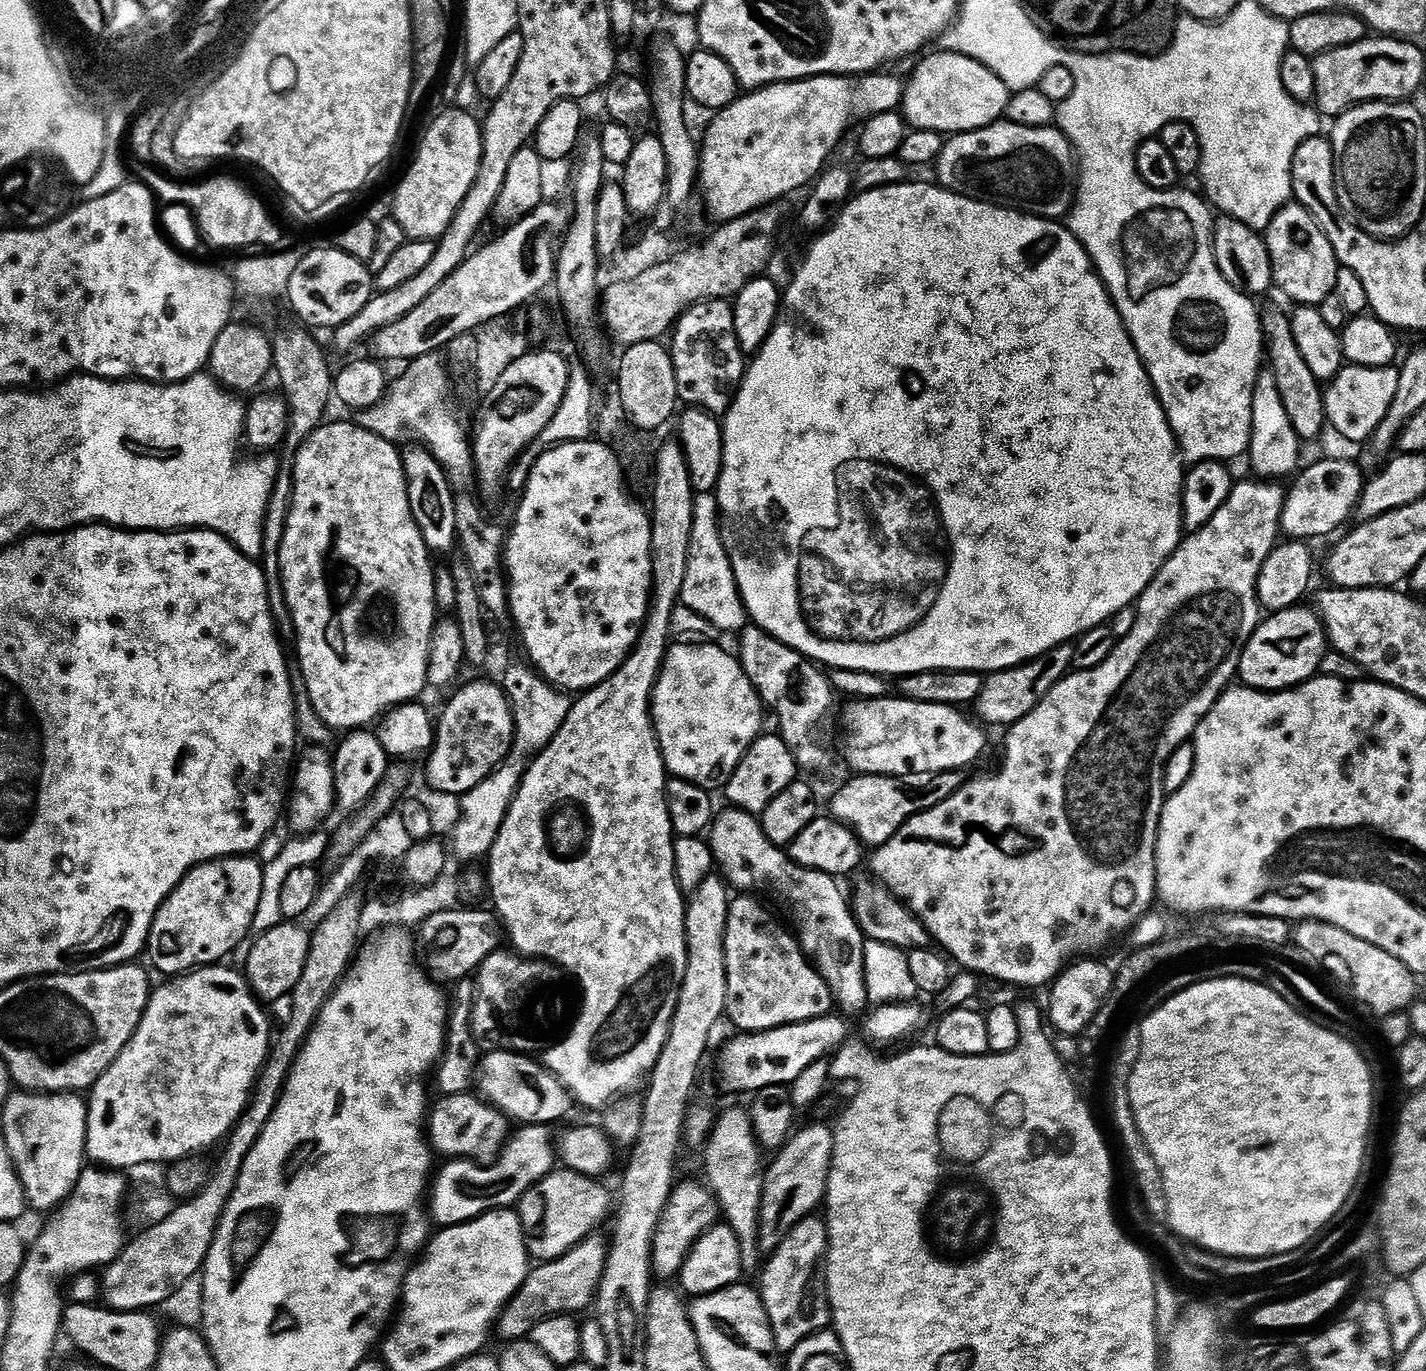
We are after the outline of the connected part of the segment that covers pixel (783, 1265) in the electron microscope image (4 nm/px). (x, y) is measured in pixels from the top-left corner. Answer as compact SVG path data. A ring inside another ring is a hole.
M809 1218L798 1222L798 1226L794 1226L794 1230L786 1234L786 1238L777 1246L776 1251L767 1257L762 1268L764 1277L761 1278L760 1284L758 1283L758 1291L774 1334L774 1342L784 1354L794 1351L804 1339L825 1331L832 1319L832 1307L828 1304L828 1286L824 1282L822 1267L828 1255L828 1225L823 1219L816 1219Z

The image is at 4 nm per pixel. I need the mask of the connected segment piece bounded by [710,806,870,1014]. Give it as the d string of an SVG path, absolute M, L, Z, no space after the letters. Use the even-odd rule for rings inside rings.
M733 806L727 810L729 812L721 816L719 813L715 817L710 829L712 859L724 879L733 889L740 888L736 890L744 894L773 892L792 911L792 920L796 923L794 932L804 955L824 975L839 1011L844 1014L863 1013L870 1004L864 977L866 937L852 912L849 897L844 897L840 889L841 881L830 874L794 862L781 845L766 838L764 827L753 813Z

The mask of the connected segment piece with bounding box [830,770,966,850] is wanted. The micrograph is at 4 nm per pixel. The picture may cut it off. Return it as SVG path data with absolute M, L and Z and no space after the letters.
M963 771L942 772L931 777L930 782L924 782L921 788L911 788L911 783L898 776L866 776L856 774L853 780L848 780L832 796L831 819L840 820L851 828L860 838L861 843L869 849L881 848L910 818L927 808L938 806L950 794L954 794L964 784L966 779Z

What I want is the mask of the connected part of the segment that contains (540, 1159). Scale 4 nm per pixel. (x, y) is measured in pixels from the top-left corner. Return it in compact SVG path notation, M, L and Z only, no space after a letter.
M529 1124L519 1129L521 1132L511 1137L504 1145L500 1155L491 1162L478 1160L462 1160L452 1158L447 1161L444 1169L435 1173L430 1184L430 1216L437 1225L447 1226L449 1224L465 1224L467 1220L473 1220L483 1212L493 1210L508 1210L519 1205L537 1182L545 1180L554 1171L558 1164L558 1148L551 1136L549 1125Z

